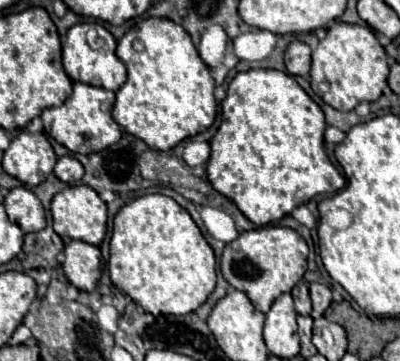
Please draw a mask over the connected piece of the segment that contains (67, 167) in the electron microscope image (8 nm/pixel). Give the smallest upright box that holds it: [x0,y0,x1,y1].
[54,156,84,184]

